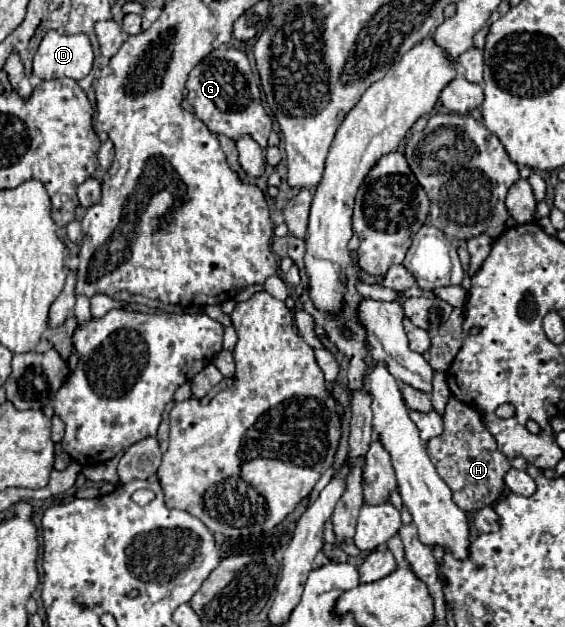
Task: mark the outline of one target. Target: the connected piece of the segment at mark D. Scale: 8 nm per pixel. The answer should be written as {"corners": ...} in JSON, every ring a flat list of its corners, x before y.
{"corners":[[49,31,35,57,33,57,33,75,41,79,83,79,89,75,93,65,93,47,87,35,61,35]]}

